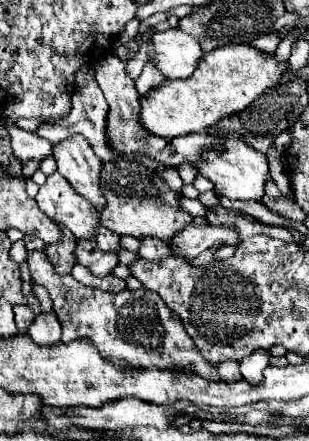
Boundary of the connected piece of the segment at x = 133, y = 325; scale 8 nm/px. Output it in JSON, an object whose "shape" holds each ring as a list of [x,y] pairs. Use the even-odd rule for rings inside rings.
{"shape":[[[29,251],[27,265],[33,281],[43,285],[53,299],[53,311],[63,327],[63,343],[89,337],[95,347],[99,347],[99,353],[107,355],[107,359],[115,359],[115,363],[125,361],[133,367],[183,367],[185,371],[195,371],[209,379],[241,379],[237,361],[205,361],[195,347],[195,341],[187,335],[181,317],[175,315],[155,291],[141,287],[137,291],[125,289],[119,293],[105,293],[101,289],[81,285],[71,275],[57,275],[45,251]]]}

